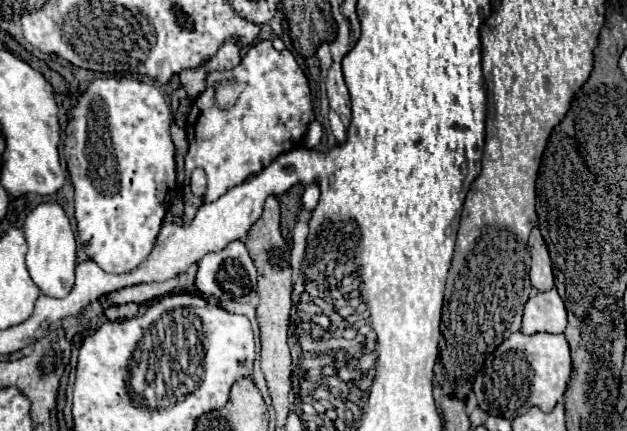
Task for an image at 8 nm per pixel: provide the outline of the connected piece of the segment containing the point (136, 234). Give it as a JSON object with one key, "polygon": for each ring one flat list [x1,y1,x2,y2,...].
{"polygon":[[128,77,92,79,72,109,72,119,66,125,66,137,64,137,64,159,66,159,66,167,70,173,72,185,74,185,74,217,76,217,78,239,80,239,86,255,108,273,126,273,126,271,134,269,148,257,148,253,152,251,152,247,156,243,162,219,164,219,166,209,172,201,172,193,176,191,176,161,174,161,176,149,174,149,174,143,170,137,170,125,172,125,172,113,170,113,170,107,166,103,164,95,152,83,144,83,144,81,128,79]]}

